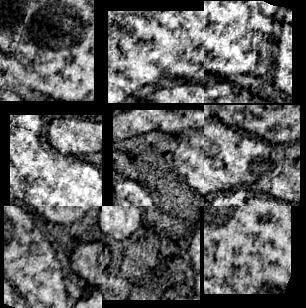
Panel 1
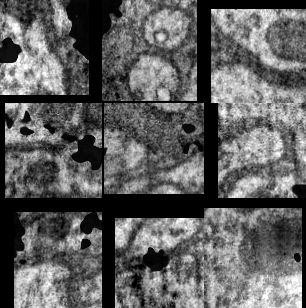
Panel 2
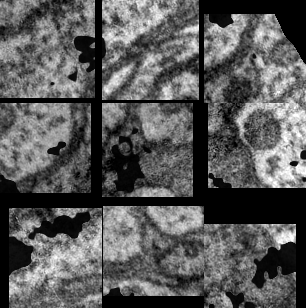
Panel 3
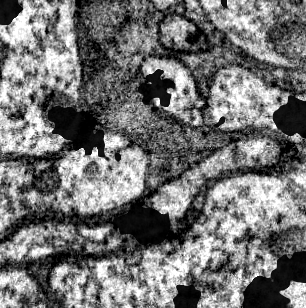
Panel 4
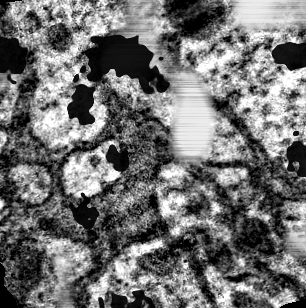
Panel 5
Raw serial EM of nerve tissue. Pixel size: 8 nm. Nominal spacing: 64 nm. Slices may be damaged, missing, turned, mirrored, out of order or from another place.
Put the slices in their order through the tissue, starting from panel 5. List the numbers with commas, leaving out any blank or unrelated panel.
5, 2, 1, 3, 4

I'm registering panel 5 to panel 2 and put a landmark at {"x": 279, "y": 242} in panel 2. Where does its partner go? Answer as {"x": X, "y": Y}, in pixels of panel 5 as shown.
{"x": 187, "y": 2}

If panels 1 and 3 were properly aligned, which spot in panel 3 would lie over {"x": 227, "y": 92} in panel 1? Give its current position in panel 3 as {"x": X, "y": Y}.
{"x": 164, "y": 44}

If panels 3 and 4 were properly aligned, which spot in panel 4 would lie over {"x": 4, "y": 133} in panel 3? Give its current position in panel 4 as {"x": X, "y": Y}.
{"x": 272, "y": 224}

